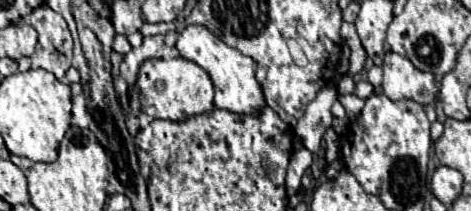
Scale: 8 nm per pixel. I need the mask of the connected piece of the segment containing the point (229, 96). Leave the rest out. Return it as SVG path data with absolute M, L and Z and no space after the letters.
M197 24L187 26L179 34L177 50L183 58L193 60L211 76L213 86L215 86L215 106L217 108L237 112L237 114L257 114L259 108L263 108L265 100L263 100L259 82L255 80L255 62L243 56L239 50L229 48L223 40L219 40L205 26L197 26Z

